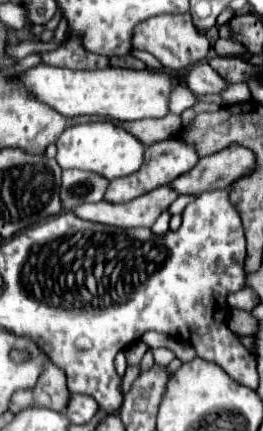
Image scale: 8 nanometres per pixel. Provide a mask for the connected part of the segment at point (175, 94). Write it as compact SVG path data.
M182 86L172 88L172 92L170 92L170 112L172 114L182 114L194 102L196 102L194 94L188 88L182 88Z

